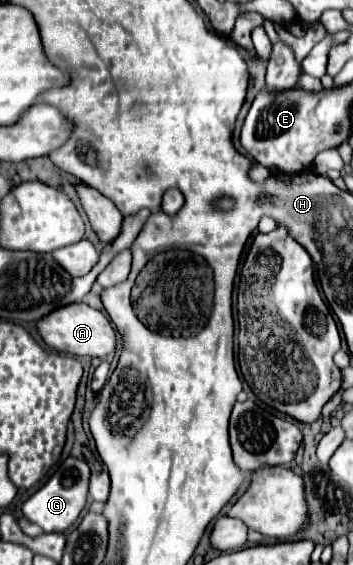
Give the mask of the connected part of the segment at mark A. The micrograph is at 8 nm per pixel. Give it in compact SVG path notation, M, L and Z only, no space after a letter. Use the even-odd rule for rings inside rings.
M85 302L69 304L65 308L57 308L57 312L49 312L45 320L37 322L37 332L49 348L71 356L89 356L89 358L105 358L107 354L113 354L117 340L117 332L107 320L107 316L87 306Z

